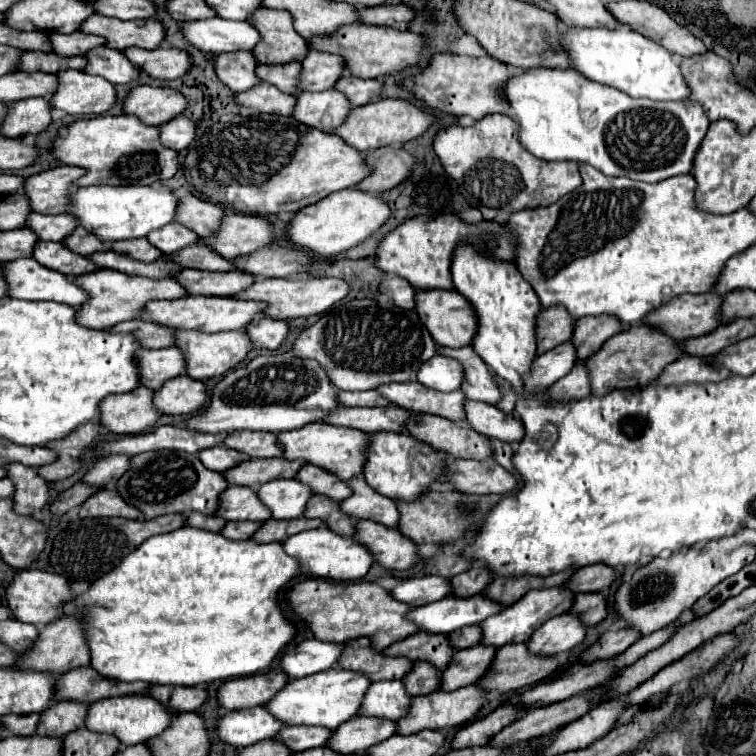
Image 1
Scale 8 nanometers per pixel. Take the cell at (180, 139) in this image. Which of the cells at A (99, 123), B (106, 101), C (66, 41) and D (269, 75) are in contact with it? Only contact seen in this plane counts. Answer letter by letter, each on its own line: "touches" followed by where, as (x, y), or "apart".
A: touches (164, 144)
B: apart
C: apart
D: apart

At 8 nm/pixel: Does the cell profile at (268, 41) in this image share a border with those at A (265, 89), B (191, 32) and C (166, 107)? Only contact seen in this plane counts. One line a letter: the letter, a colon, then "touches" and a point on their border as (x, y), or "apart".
A: apart
B: touches (258, 32)
C: apart

